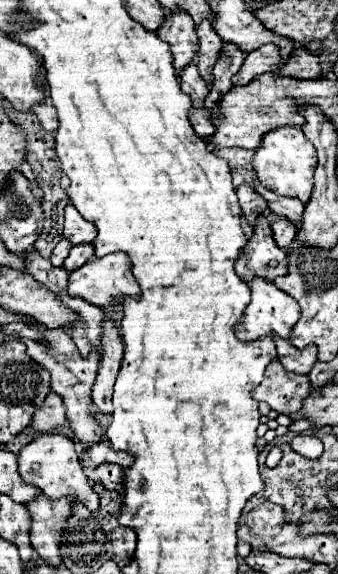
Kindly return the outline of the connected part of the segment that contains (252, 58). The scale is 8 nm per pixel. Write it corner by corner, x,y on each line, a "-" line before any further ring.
274,43
262,45
260,49
246,55
240,71
234,75
232,81
234,81
234,85
244,85
262,73
276,71
278,65
280,65
280,53
278,53
276,45

